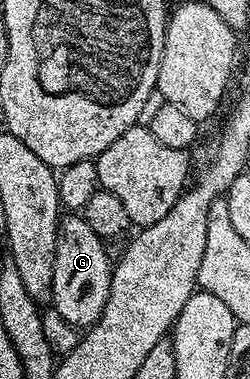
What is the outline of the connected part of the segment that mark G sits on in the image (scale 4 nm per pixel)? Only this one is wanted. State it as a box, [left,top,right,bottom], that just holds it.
[50,214,113,330]

